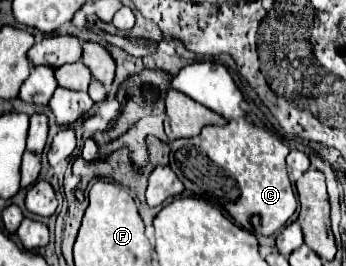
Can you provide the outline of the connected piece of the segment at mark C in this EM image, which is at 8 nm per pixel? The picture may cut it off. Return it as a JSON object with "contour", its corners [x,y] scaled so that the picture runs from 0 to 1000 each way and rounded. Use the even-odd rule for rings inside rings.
{"contour":[[[688,444],[653,474],[590,474],[561,519],[491,534],[491,632],[555,737],[647,782],[717,872],[786,887],[821,857],[861,774],[821,609],[832,571],[832,549],[803,511]]]}

